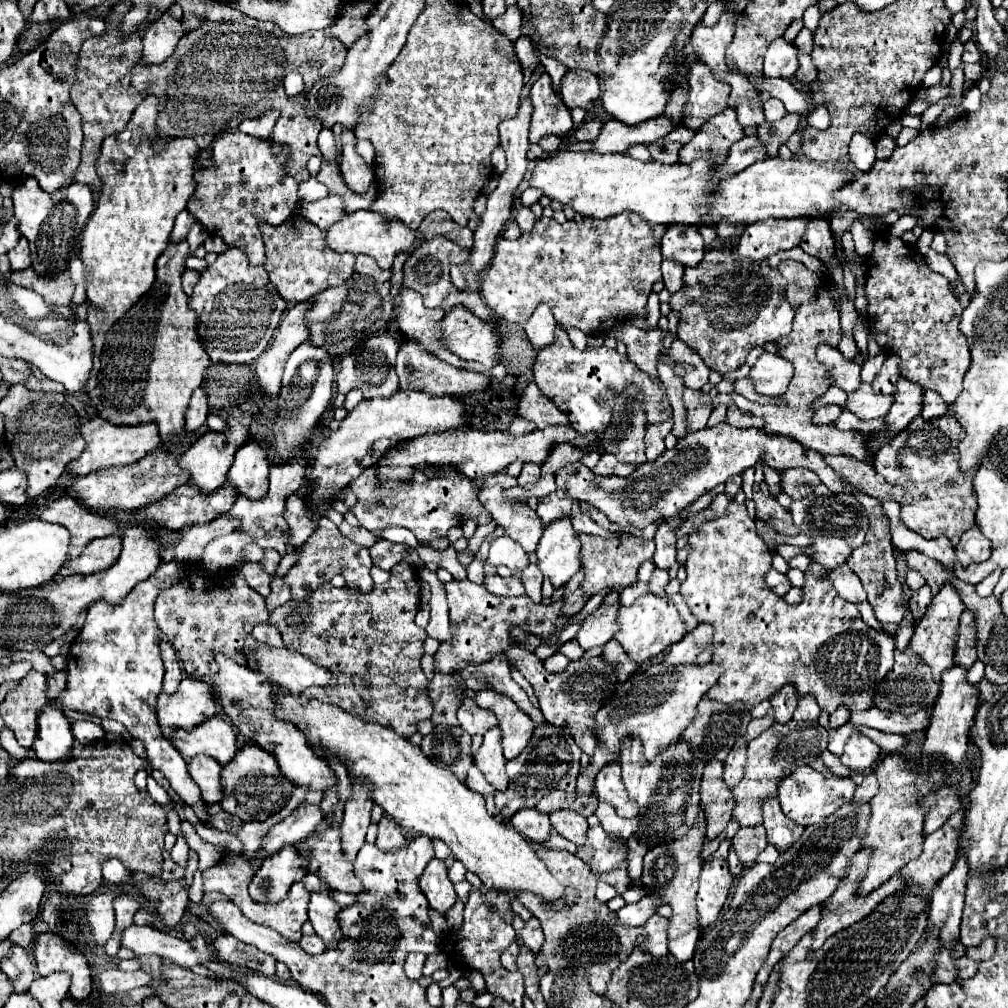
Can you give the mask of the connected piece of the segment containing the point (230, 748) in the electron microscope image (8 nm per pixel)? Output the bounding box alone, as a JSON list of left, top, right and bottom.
[170,716,240,766]

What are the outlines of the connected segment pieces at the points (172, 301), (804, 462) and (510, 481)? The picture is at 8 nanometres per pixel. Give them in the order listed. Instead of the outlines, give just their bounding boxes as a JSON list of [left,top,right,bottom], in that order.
[[90,242,208,442],[556,424,848,528],[484,472,516,490]]

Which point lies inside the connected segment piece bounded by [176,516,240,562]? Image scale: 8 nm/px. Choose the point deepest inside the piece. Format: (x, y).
(193, 541)

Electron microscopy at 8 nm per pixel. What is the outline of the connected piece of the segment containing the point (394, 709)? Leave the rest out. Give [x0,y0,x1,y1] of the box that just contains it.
[268,562,432,738]

